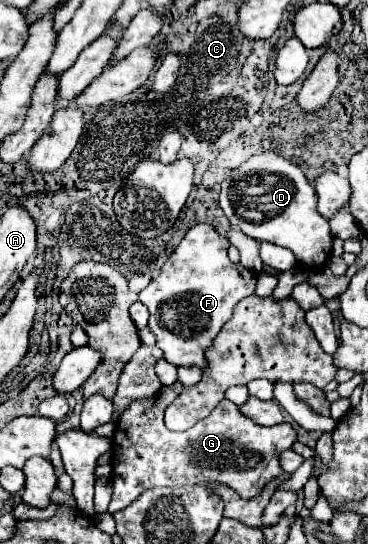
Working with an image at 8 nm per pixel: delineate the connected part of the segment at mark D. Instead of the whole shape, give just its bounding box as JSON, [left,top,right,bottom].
[220,153,332,271]

